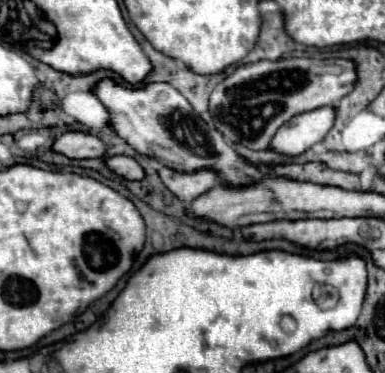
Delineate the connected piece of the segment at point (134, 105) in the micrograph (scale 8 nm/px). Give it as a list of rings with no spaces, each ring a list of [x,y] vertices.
[[[105,77],[105,79],[97,81],[91,91],[107,107],[111,129],[115,129],[141,155],[155,157],[163,165],[167,165],[175,171],[197,171],[199,167],[215,167],[215,171],[223,171],[223,183],[227,183],[227,179],[235,179],[235,183],[247,183],[247,179],[257,179],[257,177],[249,177],[243,173],[239,153],[223,139],[223,135],[213,125],[205,123],[191,109],[189,101],[169,83],[147,83],[143,87],[131,87],[127,83],[117,83],[115,79]]]

